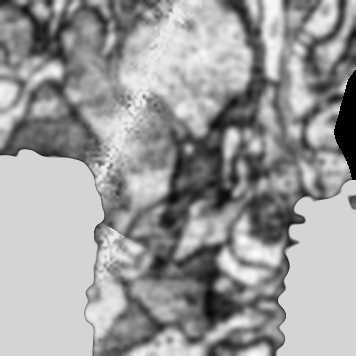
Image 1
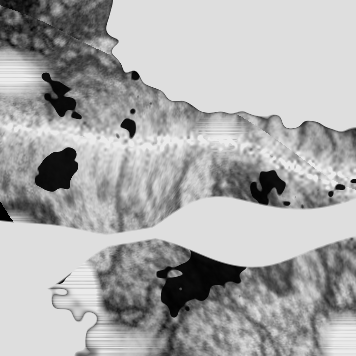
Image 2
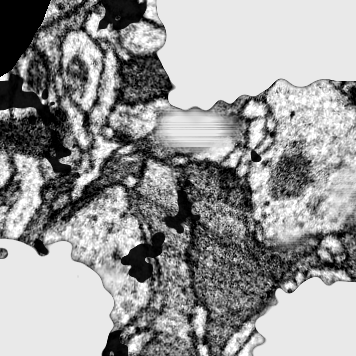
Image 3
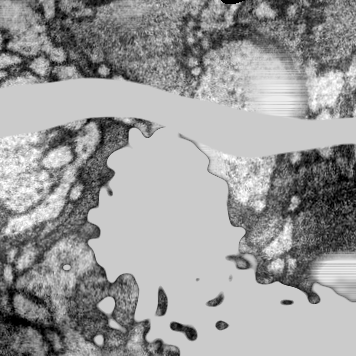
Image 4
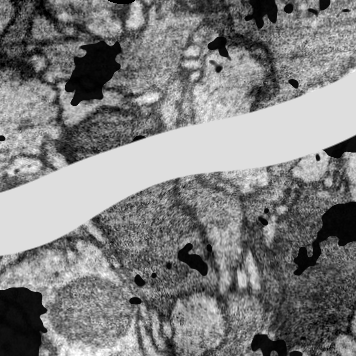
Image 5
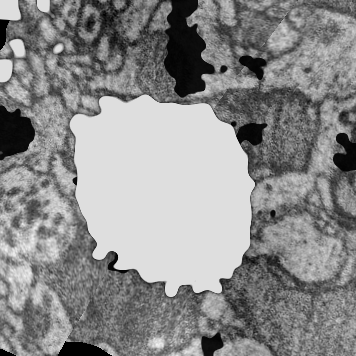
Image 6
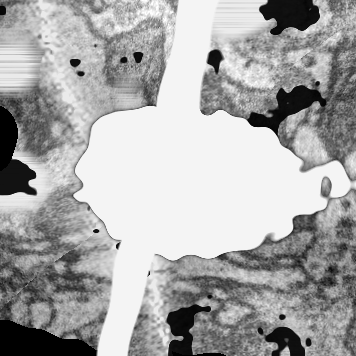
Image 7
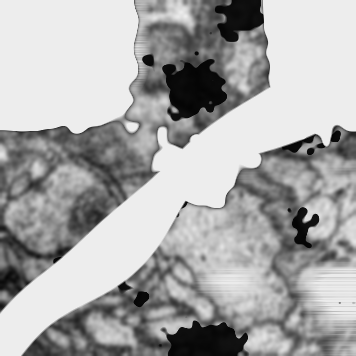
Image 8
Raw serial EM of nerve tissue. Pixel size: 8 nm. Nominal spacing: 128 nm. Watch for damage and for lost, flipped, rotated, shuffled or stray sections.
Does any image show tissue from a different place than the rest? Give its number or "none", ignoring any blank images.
2

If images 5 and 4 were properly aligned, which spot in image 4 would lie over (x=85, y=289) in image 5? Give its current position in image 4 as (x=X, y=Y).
(x=99, y=276)

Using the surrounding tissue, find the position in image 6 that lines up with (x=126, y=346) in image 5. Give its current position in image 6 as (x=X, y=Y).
(x=121, y=73)

